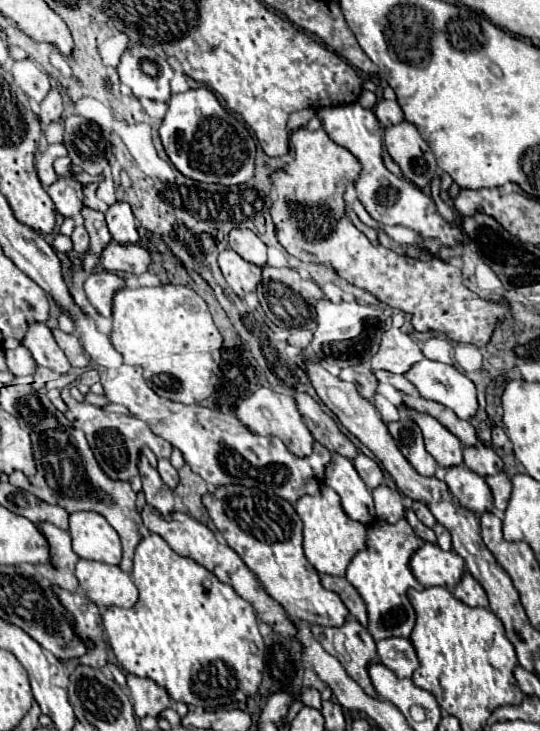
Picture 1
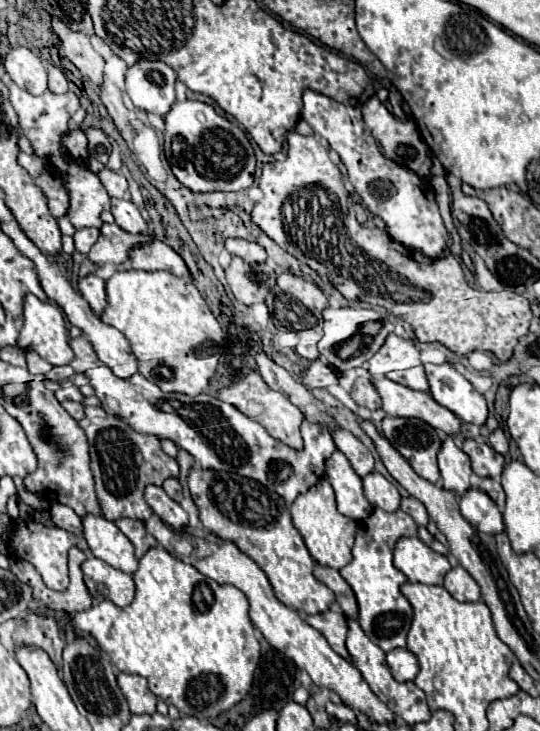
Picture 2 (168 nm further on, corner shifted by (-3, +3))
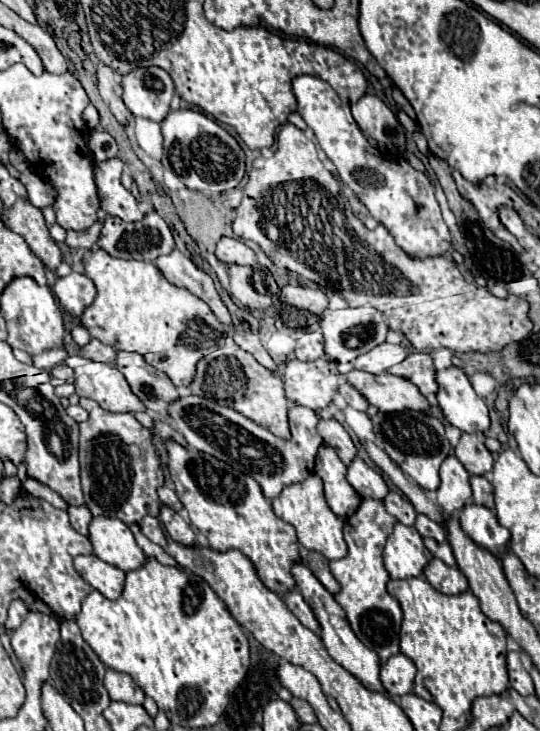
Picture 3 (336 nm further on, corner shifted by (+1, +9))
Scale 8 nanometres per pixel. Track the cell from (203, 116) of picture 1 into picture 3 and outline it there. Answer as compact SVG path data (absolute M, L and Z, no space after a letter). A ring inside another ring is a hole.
M192 108L170 110L168 116L162 120L162 136L164 164L174 170L174 174L186 184L186 188L218 194L236 188L244 178L246 156L240 144L230 136L228 130L224 130L204 112Z

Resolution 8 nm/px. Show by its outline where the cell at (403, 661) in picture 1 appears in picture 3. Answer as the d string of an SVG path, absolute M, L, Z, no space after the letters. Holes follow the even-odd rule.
M394 654L386 660L386 664L380 670L380 680L390 696L398 698L412 690L414 684L416 666L414 662L404 654Z

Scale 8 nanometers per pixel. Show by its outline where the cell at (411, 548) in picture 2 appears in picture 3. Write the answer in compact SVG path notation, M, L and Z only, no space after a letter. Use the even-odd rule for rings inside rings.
M400 522L394 526L384 548L384 566L392 578L424 576L432 558L414 526L404 526Z

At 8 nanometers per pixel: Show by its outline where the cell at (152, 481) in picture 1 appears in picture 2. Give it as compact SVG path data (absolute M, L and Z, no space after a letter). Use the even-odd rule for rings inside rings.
M148 486L144 492L144 498L146 498L148 506L154 510L154 514L160 516L162 522L166 522L170 528L182 530L184 526L188 526L188 514L162 488Z

